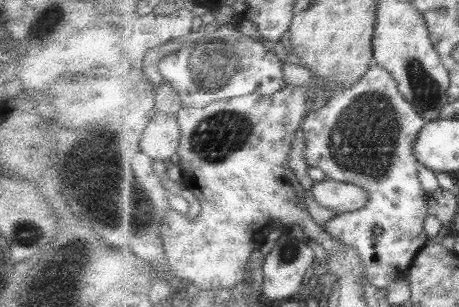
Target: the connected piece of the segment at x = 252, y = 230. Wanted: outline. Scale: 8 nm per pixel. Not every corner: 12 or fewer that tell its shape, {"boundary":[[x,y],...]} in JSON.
{"boundary":[[309,86],[183,107],[179,149],[203,215],[169,210],[171,272],[245,282],[255,235],[300,225],[288,179]]}

